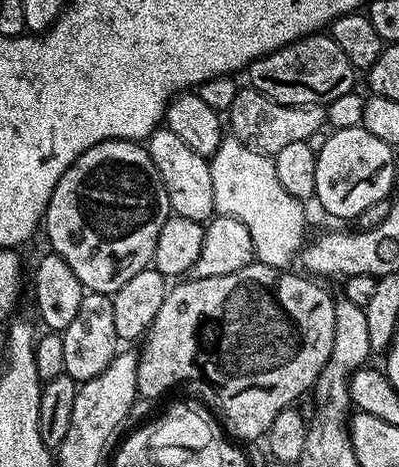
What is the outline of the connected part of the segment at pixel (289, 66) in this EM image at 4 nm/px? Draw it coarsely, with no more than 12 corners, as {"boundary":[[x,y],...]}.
{"boundary":[[325,32],[247,68],[248,85],[288,106],[325,106],[355,71]]}

